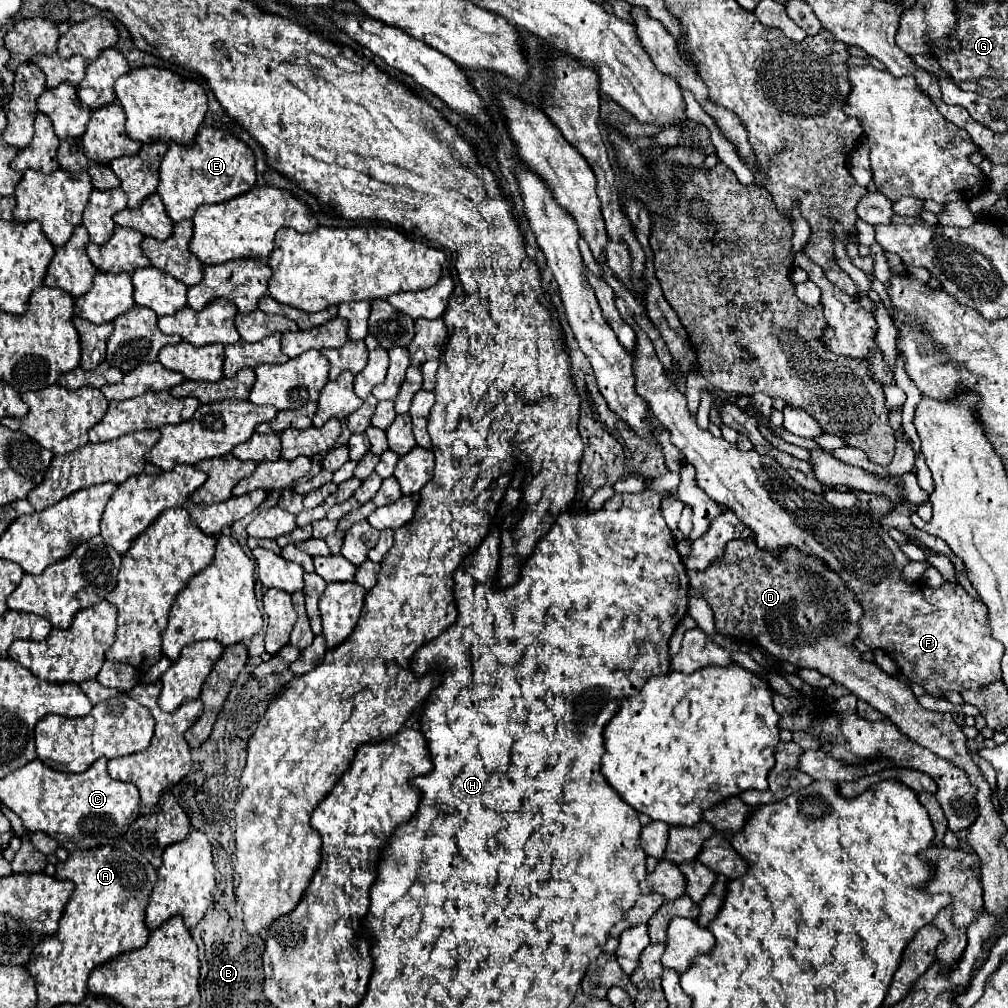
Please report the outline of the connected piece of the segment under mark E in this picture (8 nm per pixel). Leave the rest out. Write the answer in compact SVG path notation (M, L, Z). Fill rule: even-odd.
M205 125L199 129L193 147L183 147L177 143L169 145L169 151L161 161L159 175L161 183L157 187L157 193L165 203L167 215L175 223L193 219L199 205L223 203L247 193L257 181L253 151L233 135Z

